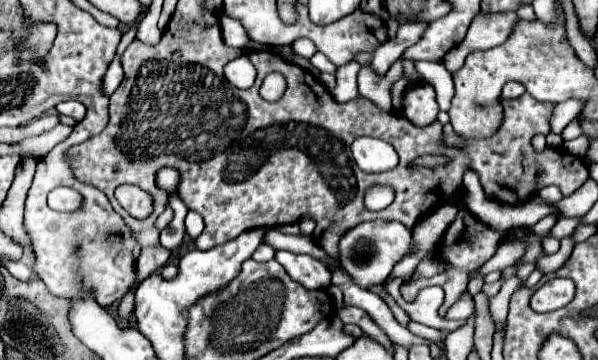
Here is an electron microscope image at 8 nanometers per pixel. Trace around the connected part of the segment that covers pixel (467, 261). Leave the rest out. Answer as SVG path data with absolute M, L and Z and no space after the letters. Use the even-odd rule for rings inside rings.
M461 207L459 213L457 213L457 219L455 219L455 221L451 223L451 227L445 231L445 235L443 235L443 239L441 239L441 247L439 247L441 259L443 259L445 263L449 263L451 269L445 271L445 273L441 273L441 275L435 275L435 277L431 277L431 279L417 279L417 281L405 283L405 285L401 287L403 299L405 299L405 301L413 301L415 295L417 295L423 287L439 285L439 287L445 291L445 303L441 305L439 315L445 317L445 313L449 311L449 307L467 291L467 281L469 281L469 279L467 279L467 273L469 273L471 269L479 269L485 261L489 261L489 259L493 257L493 253L497 251L499 243L503 241L503 237L505 237L505 233L499 233L499 231L491 229L489 225L477 221L465 207Z

